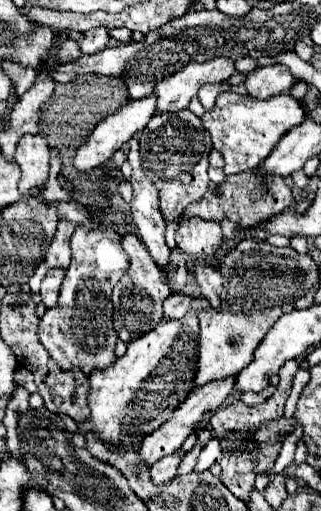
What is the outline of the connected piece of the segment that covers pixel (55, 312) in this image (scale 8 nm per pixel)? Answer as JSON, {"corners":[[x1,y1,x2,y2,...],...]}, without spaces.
{"corners":[[76,228,72,234,72,264,60,288,58,306,46,310,38,324,38,338,50,358,62,370,80,368,84,376,92,370,108,368,116,362,116,330,112,324,112,288,128,270,128,256,122,250,122,238,114,230]]}

